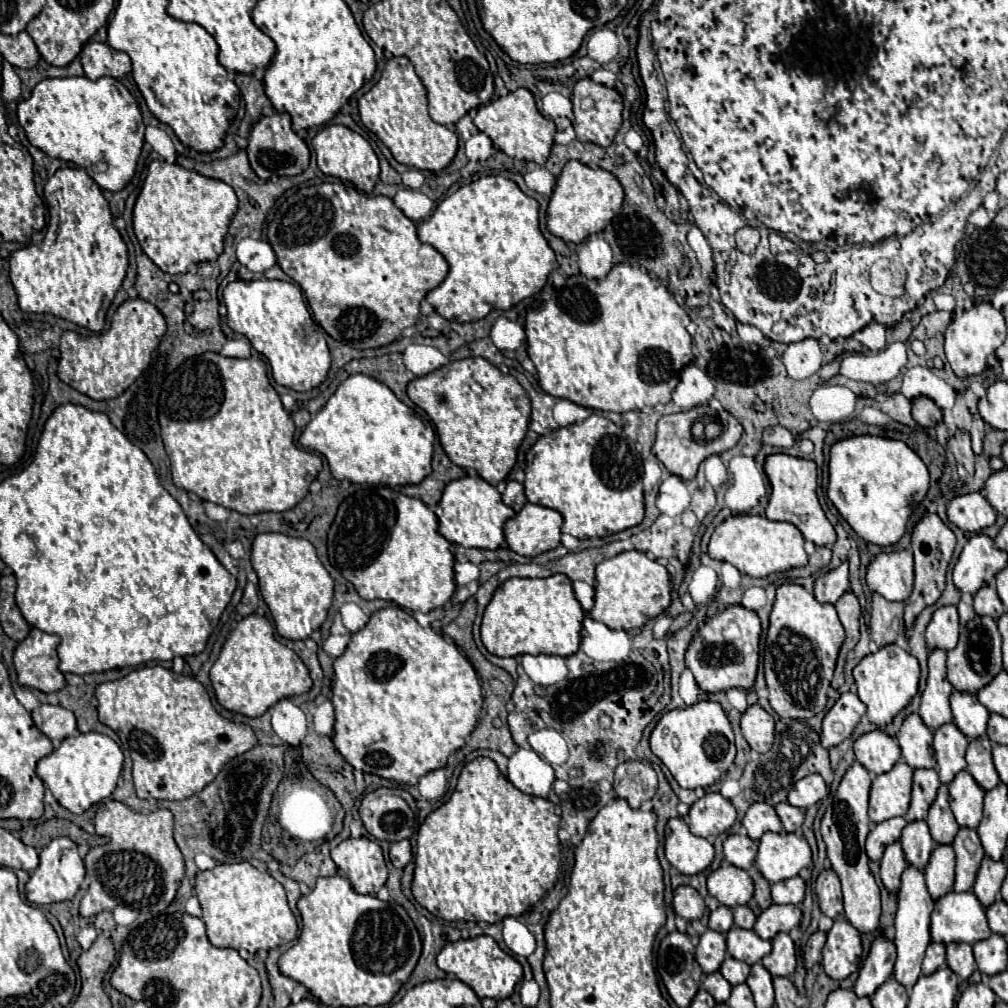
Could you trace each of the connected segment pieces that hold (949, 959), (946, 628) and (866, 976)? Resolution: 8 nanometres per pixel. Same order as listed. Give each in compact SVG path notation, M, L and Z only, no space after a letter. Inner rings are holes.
M952 942L946 946L946 964L960 976L970 978L976 970L976 960L972 954L972 946L964 942Z
M942 606L932 614L932 620L926 628L926 642L928 648L942 648L952 650L958 642L958 610L956 606Z
M880 932L874 938L872 948L860 968L854 992L858 996L872 996L876 988L884 984L884 980L892 974L894 960L896 960L896 946L884 932Z

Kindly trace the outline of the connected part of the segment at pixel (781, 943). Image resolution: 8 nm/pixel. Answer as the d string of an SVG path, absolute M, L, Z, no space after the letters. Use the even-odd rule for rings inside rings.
M778 932L772 938L772 952L762 958L764 968L772 976L790 976L796 968L796 950L794 942L786 932Z

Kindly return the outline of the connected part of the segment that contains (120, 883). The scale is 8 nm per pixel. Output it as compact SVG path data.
M108 798L98 806L94 826L96 834L108 836L110 842L90 848L84 858L90 886L80 900L80 916L92 918L102 910L112 910L116 906L128 906L144 914L166 910L184 878L184 858L172 838L172 812L156 810L140 814L126 804Z

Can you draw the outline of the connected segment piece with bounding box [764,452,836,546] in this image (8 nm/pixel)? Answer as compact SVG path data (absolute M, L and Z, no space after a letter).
M778 452L778 454L766 456L764 472L766 472L770 486L772 486L770 500L766 506L766 518L792 522L804 534L806 540L810 540L814 544L830 546L836 540L836 532L834 532L832 524L828 522L828 518L824 516L820 502L818 502L818 496L816 496L816 488L818 488L816 464L812 460L806 460L806 458Z

